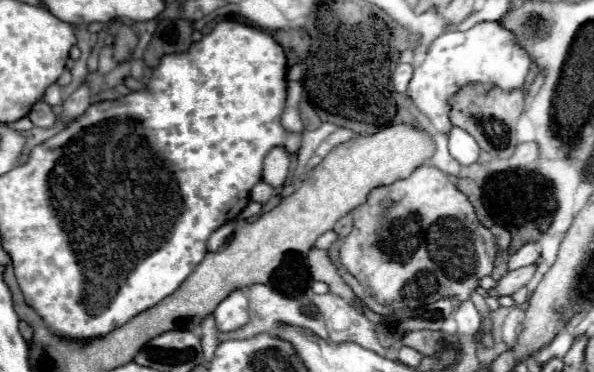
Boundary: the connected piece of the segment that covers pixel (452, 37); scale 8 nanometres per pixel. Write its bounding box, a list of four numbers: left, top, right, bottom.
[406,22,530,134]

